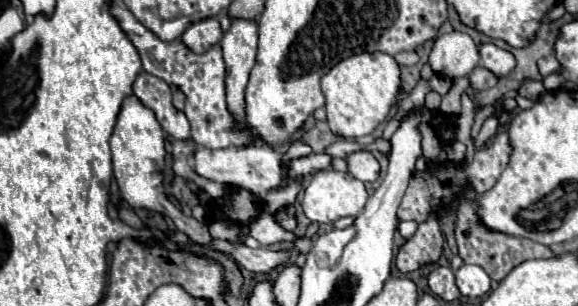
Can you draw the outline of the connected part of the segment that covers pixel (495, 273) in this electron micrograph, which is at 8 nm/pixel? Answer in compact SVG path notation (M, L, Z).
M467 201L461 203L457 209L457 225L455 225L455 239L457 239L457 247L459 247L459 257L463 259L463 263L475 263L479 267L483 267L487 271L487 275L495 281L501 281L503 277L507 277L507 273L517 267L519 263L527 261L527 259L545 259L551 257L551 249L535 243L531 239L521 239L521 237L511 237L511 235L503 235L503 233L493 233L483 229L483 225L479 223L477 215L475 215L475 203Z

